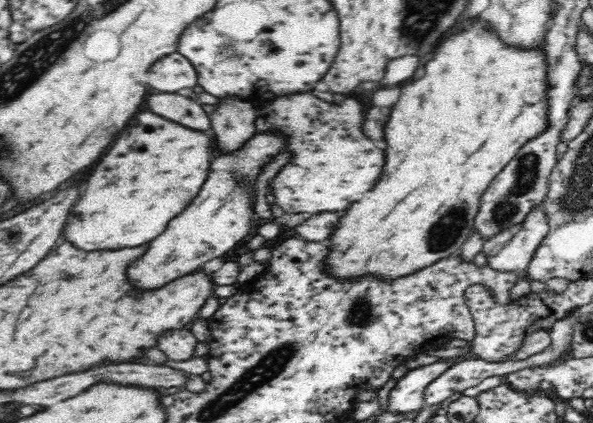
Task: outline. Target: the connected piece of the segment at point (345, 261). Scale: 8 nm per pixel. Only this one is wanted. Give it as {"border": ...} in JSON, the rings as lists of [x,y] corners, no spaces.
{"border":[[[483,17],[471,18],[469,28],[463,28],[459,32],[455,32],[451,38],[445,38],[445,40],[439,42],[431,60],[425,62],[425,76],[407,84],[401,90],[401,96],[391,110],[391,118],[387,122],[387,132],[385,132],[385,138],[387,138],[387,168],[383,172],[383,178],[379,180],[377,188],[373,188],[373,192],[369,192],[365,198],[361,198],[357,204],[353,204],[349,208],[349,212],[341,220],[339,228],[335,228],[335,232],[331,234],[331,239],[334,242],[332,246],[329,246],[331,252],[329,252],[329,258],[327,258],[330,272],[340,276],[340,278],[353,278],[355,274],[361,274],[361,272],[375,272],[377,276],[381,274],[381,278],[384,278],[384,280],[391,280],[391,278],[407,276],[415,270],[427,268],[440,258],[459,254],[463,243],[475,229],[475,218],[479,215],[482,197],[490,182],[503,171],[503,168],[507,167],[507,164],[515,159],[515,156],[527,142],[542,136],[542,133],[549,128],[549,88],[551,88],[551,85],[549,85],[549,61],[547,61],[547,51],[544,47],[543,41],[533,48],[509,45],[507,41],[501,39],[501,35]]]}

